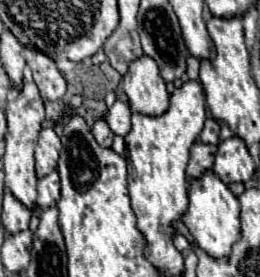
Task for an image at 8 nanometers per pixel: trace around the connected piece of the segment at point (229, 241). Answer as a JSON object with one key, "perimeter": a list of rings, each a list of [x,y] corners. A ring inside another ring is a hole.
{"perimeter":[[[207,171],[201,179],[193,181],[189,187],[189,209],[183,217],[185,227],[189,229],[195,243],[211,257],[221,259],[231,255],[231,247],[241,239],[241,221],[239,221],[239,201],[231,189],[215,177],[213,171]]]}

